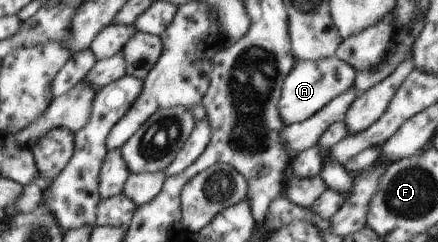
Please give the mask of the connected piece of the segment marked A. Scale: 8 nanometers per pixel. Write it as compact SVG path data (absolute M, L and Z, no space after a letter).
M336 55L319 60L296 61L284 80L279 99L279 112L285 125L303 122L318 113L329 101L353 86L355 72L354 66Z

